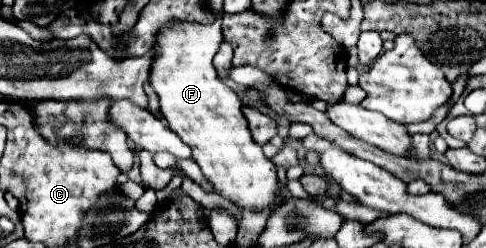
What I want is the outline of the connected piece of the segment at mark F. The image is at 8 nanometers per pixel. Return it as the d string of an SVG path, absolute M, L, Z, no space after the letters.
M221 18L207 26L197 22L171 22L155 34L149 84L159 96L161 114L169 128L191 146L193 160L201 166L205 178L213 182L215 192L239 208L273 208L283 200L283 196L277 196L275 164L251 140L239 96L219 80L213 68L213 56L221 42Z

